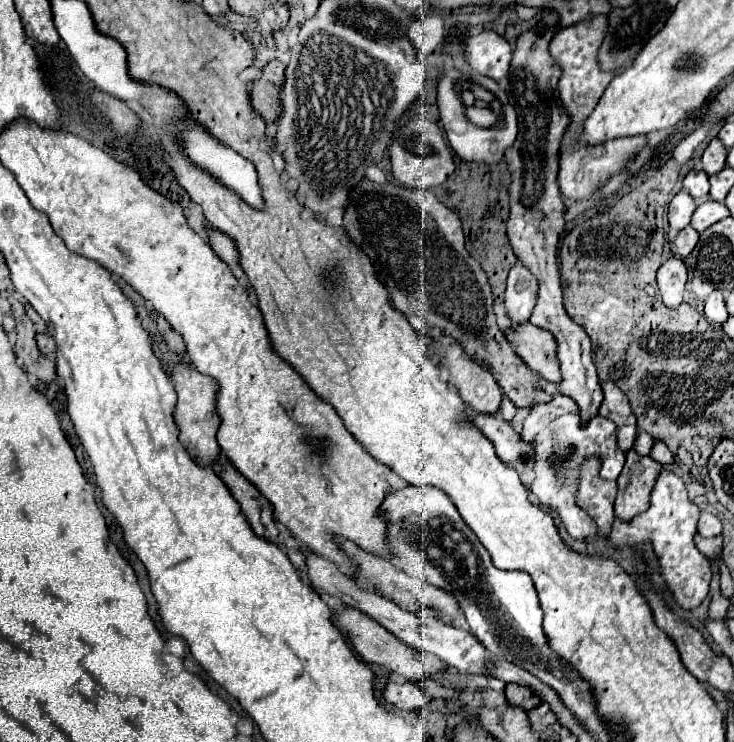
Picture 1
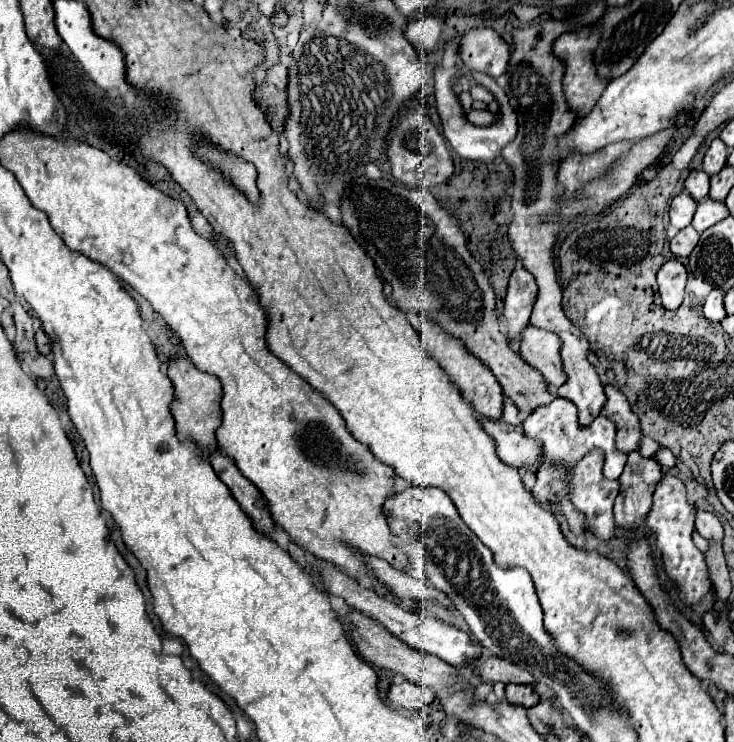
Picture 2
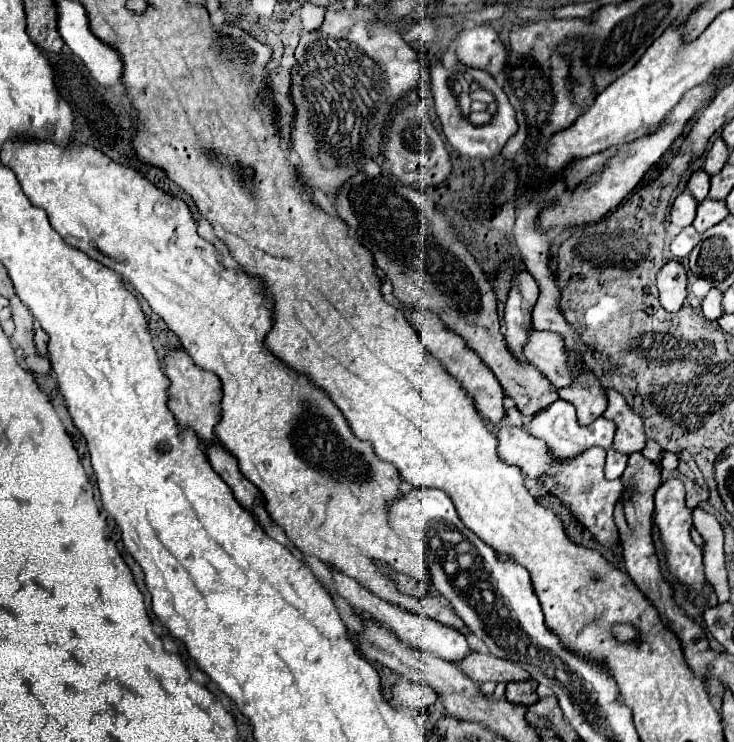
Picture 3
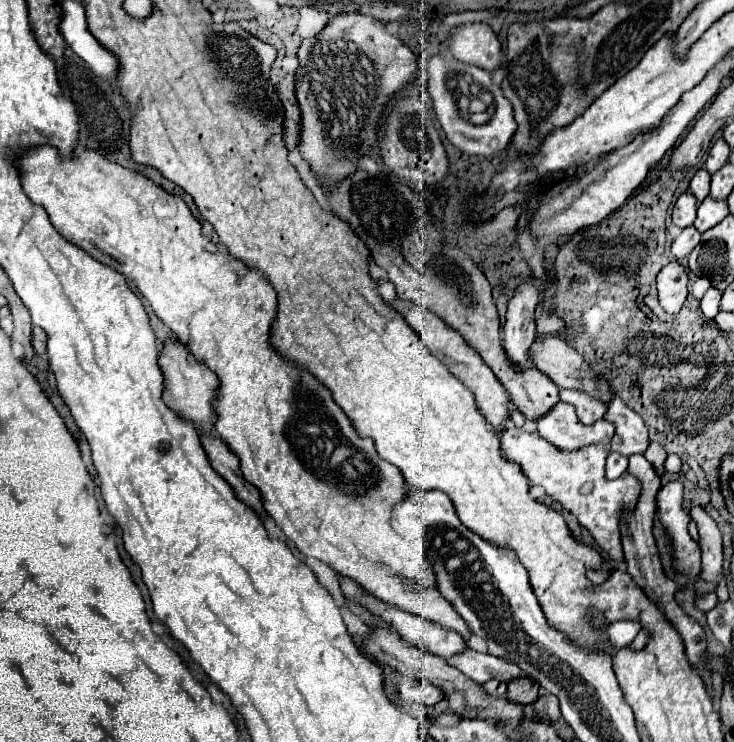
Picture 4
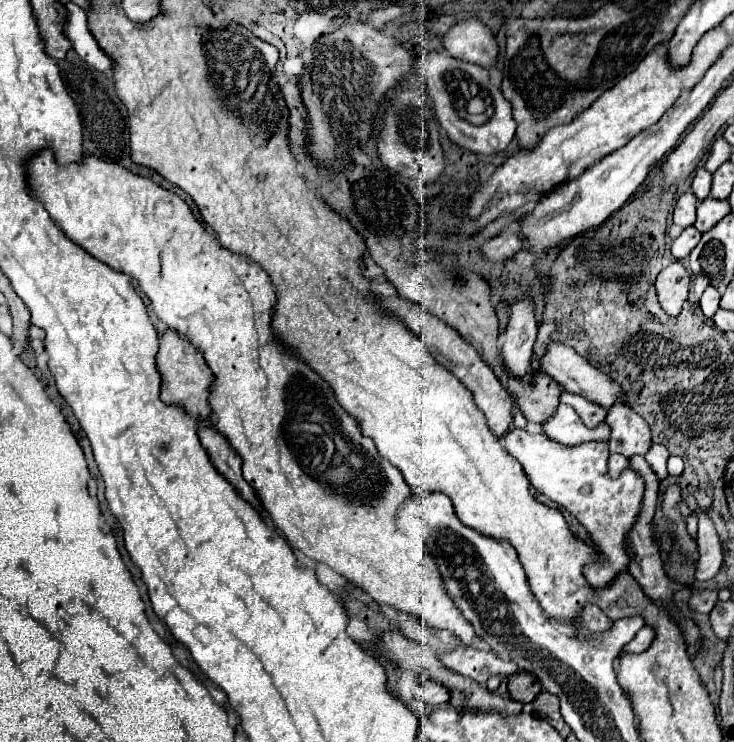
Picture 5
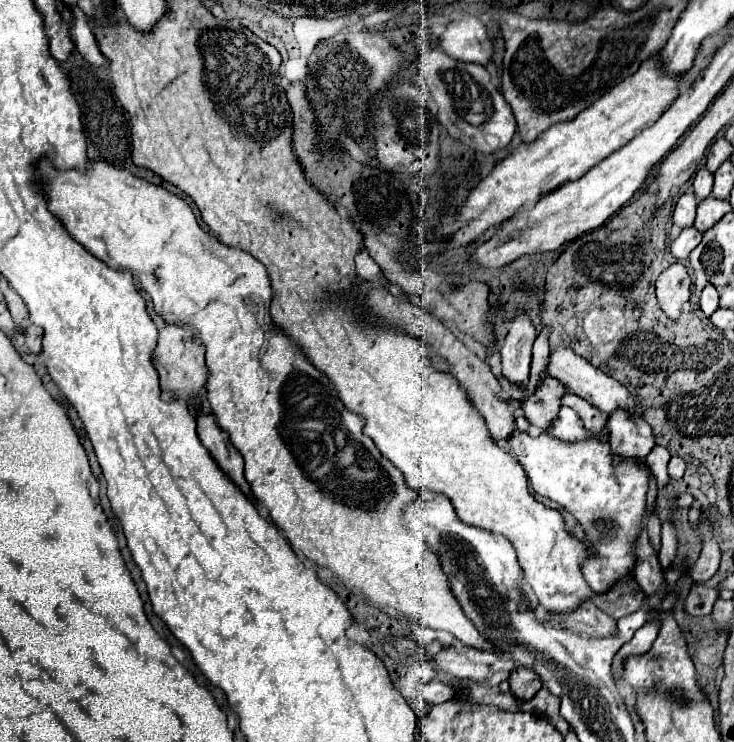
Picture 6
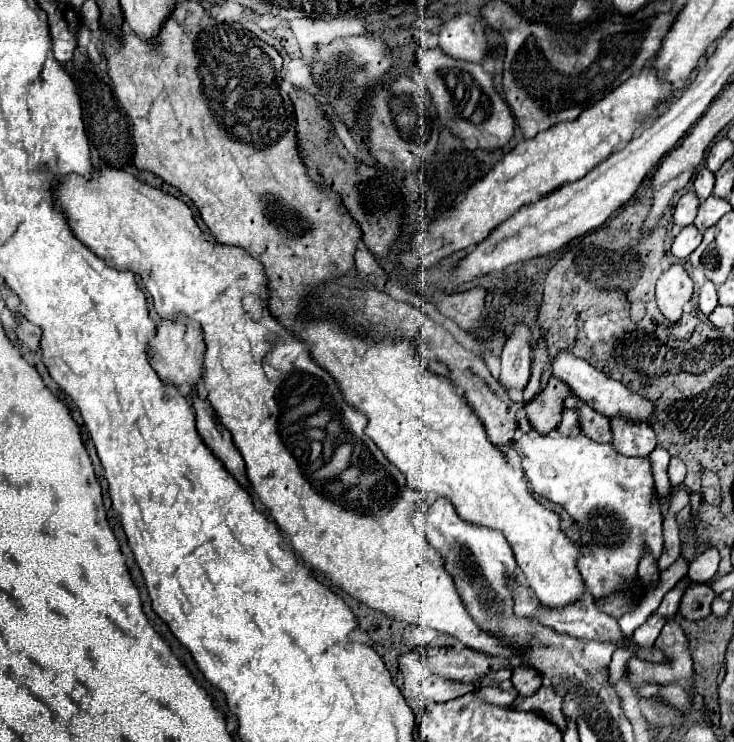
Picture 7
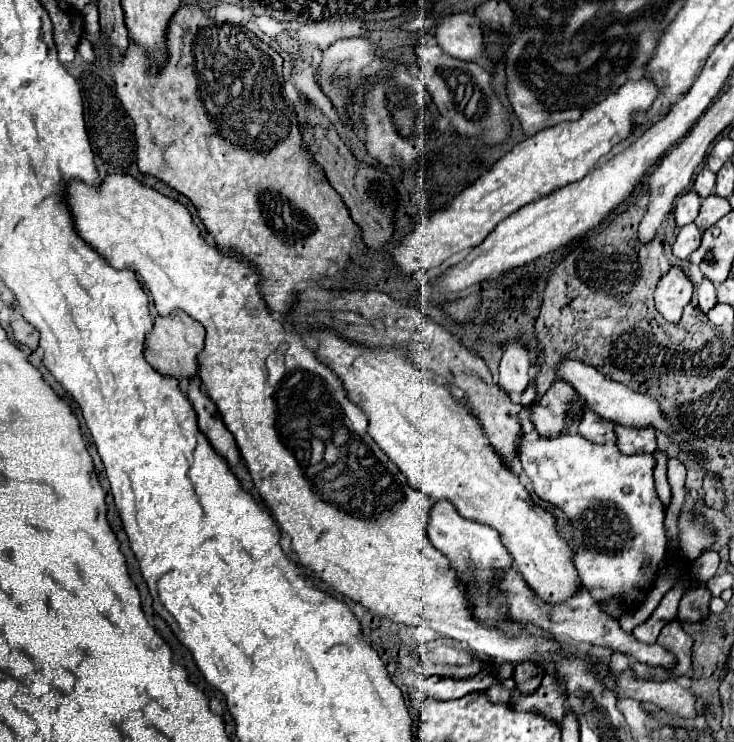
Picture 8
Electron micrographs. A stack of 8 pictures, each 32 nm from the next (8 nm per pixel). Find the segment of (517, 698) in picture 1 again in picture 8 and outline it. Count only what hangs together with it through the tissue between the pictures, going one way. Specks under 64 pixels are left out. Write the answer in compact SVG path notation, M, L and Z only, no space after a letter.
M520 662L514 668L514 682L516 682L516 690L522 692L522 694L536 692L538 686L542 684L540 666L536 666L532 662Z

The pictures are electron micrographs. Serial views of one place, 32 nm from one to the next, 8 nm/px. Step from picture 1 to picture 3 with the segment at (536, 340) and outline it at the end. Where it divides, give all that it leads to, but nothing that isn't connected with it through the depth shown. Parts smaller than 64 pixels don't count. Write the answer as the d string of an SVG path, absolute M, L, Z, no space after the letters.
M528 332L528 342L524 344L524 358L528 364L536 366L556 388L570 384L570 368L564 352L564 342L554 332Z

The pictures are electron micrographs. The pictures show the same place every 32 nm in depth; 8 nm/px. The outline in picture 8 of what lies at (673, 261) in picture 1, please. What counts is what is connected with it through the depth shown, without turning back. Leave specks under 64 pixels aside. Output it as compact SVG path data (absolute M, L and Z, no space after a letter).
M672 266L656 286L656 308L668 322L678 322L682 316L682 308L690 302L692 298L692 282L684 274L680 266Z

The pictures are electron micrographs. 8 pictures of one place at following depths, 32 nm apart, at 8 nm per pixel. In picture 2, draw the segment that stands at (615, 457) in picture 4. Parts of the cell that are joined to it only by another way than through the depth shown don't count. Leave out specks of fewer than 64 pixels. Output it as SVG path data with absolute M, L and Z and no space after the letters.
M556 396L550 404L536 408L524 422L524 434L528 438L536 438L542 442L542 462L540 468L536 470L536 484L532 488L532 494L538 502L550 502L554 504L562 516L566 518L572 534L586 534L590 532L588 520L582 512L578 512L570 500L570 470L578 464L578 460L582 460L582 456L590 454L592 450L602 450L604 452L604 478L616 480L622 474L622 468L626 464L626 454L622 454L616 444L616 428L612 424L612 420L608 420L606 416L598 416L596 420L592 420L592 424L582 426L578 422L578 408L576 404L572 404L572 400L566 400L562 396Z

